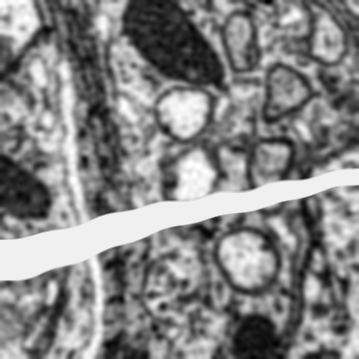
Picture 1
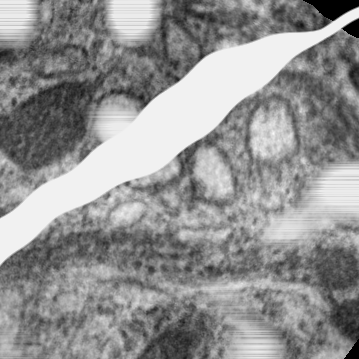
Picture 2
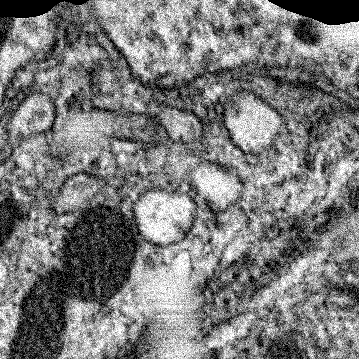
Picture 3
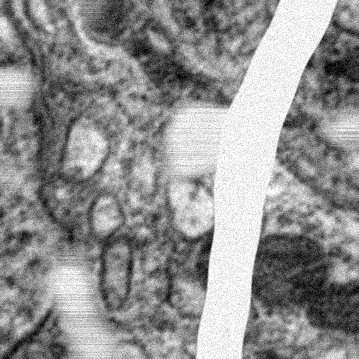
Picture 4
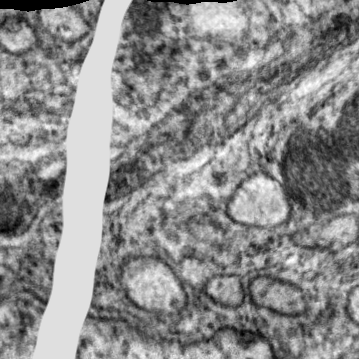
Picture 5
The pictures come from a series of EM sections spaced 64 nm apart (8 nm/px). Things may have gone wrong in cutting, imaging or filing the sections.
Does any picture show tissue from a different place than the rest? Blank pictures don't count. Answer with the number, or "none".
none

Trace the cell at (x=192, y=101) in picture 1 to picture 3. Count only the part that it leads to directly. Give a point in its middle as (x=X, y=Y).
(x=163, y=217)

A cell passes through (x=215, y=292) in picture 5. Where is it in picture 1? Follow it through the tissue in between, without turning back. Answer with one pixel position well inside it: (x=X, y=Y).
(x=267, y=162)

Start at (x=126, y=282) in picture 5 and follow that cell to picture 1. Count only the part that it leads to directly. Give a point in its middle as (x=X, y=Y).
(x=245, y=258)

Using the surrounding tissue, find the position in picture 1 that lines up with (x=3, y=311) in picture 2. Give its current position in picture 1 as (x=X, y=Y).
(x=10, y=9)

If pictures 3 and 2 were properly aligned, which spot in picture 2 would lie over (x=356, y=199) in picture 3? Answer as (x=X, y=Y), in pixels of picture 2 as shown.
(x=316, y=257)

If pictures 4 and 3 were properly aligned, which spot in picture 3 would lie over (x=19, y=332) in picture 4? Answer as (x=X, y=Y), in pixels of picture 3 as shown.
(x=102, y=3)

